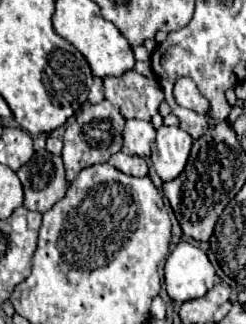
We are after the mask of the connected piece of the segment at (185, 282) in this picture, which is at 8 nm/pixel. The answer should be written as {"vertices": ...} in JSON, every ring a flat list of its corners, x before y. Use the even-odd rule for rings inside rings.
{"vertices":[[181,241,165,263,165,287,173,301,203,297,215,283,215,269,207,253,197,245]]}

